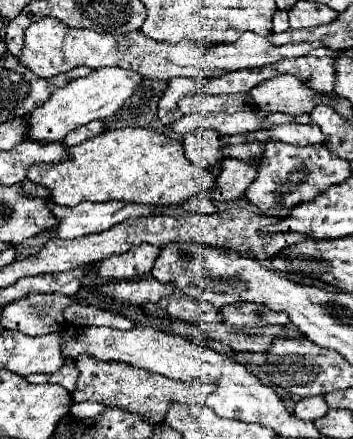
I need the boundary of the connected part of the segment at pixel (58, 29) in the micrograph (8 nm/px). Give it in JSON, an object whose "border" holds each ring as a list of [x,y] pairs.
{"border":[[[44,17],[32,23],[26,29],[24,49],[20,61],[32,69],[38,77],[54,77],[58,73],[66,73],[74,67],[86,65],[90,69],[102,69],[106,65],[126,67],[142,77],[162,79],[168,81],[172,77],[218,77],[220,73],[232,73],[240,69],[256,69],[264,65],[272,65],[282,59],[296,59],[304,57],[312,49],[326,47],[326,45],[312,45],[312,43],[292,43],[292,45],[272,45],[270,37],[260,37],[252,31],[242,33],[234,43],[220,43],[212,47],[194,45],[192,41],[180,41],[176,45],[158,43],[144,37],[140,31],[130,31],[126,35],[112,35],[112,33],[96,33],[92,29],[68,29],[56,17]]]}

